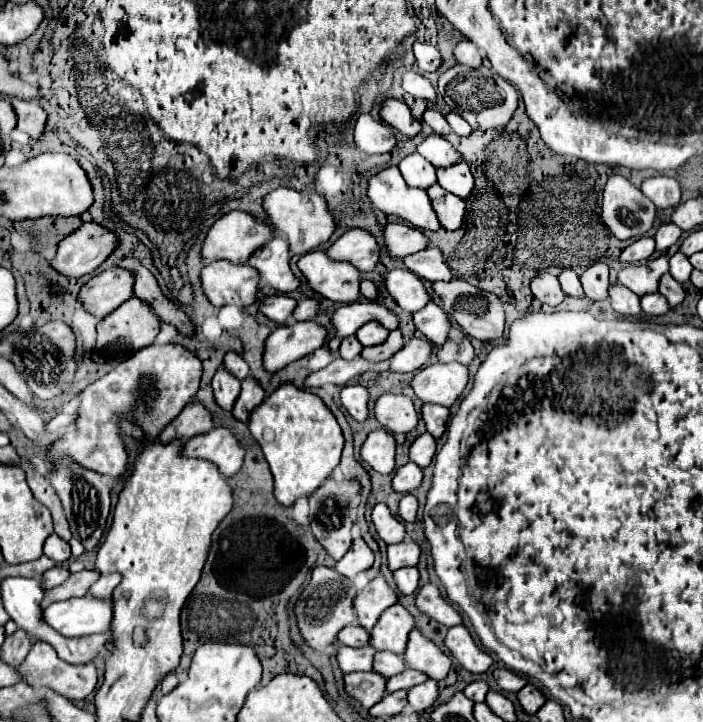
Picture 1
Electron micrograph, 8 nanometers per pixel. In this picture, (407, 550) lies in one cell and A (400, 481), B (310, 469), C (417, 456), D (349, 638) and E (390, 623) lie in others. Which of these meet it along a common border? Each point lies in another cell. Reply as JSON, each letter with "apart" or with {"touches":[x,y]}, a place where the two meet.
{"A":"apart","B":"apart","C":"apart","D":"apart","E":"apart"}

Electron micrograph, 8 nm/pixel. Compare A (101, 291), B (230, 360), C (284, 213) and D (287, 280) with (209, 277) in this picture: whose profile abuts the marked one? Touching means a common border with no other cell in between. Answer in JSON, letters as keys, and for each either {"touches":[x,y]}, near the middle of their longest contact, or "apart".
{"A":"apart","B":"apart","C":"apart","D":{"touches":[256,272]}}

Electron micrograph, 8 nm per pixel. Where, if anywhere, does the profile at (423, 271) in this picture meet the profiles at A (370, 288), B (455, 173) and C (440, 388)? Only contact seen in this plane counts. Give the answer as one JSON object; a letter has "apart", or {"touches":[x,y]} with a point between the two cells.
{"A":"apart","B":"apart","C":"apart"}

